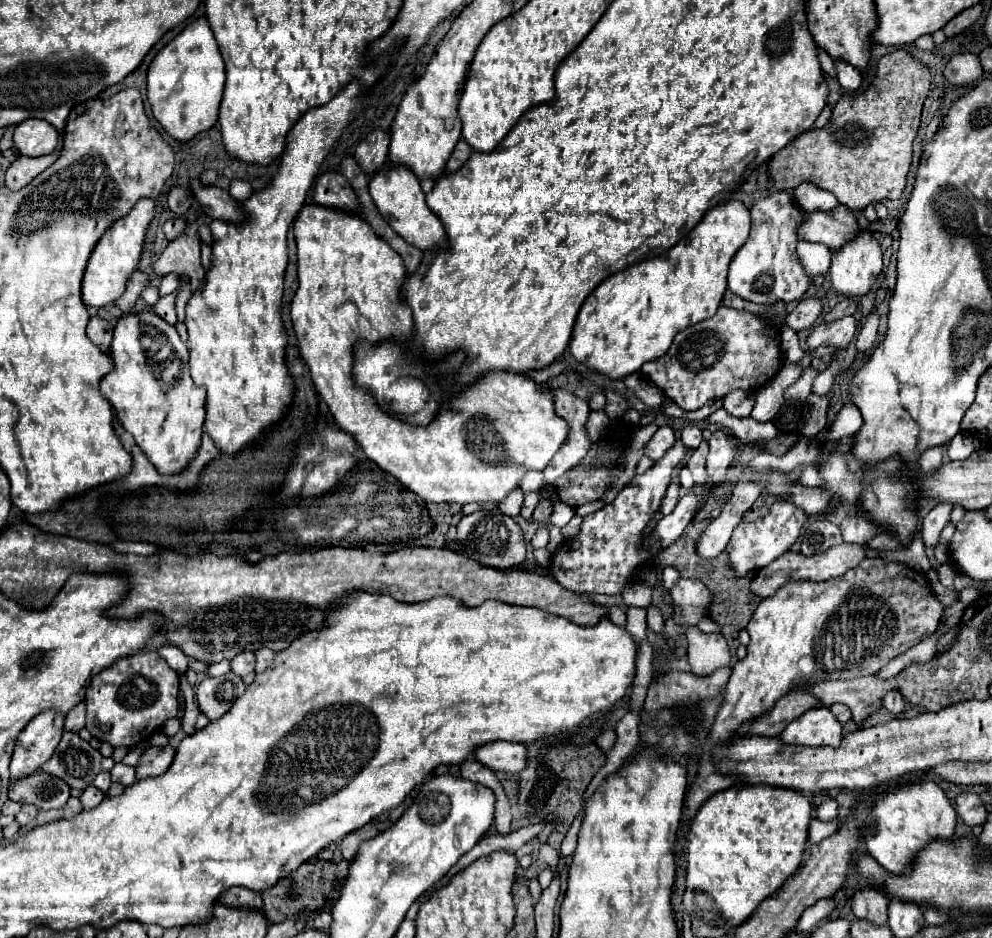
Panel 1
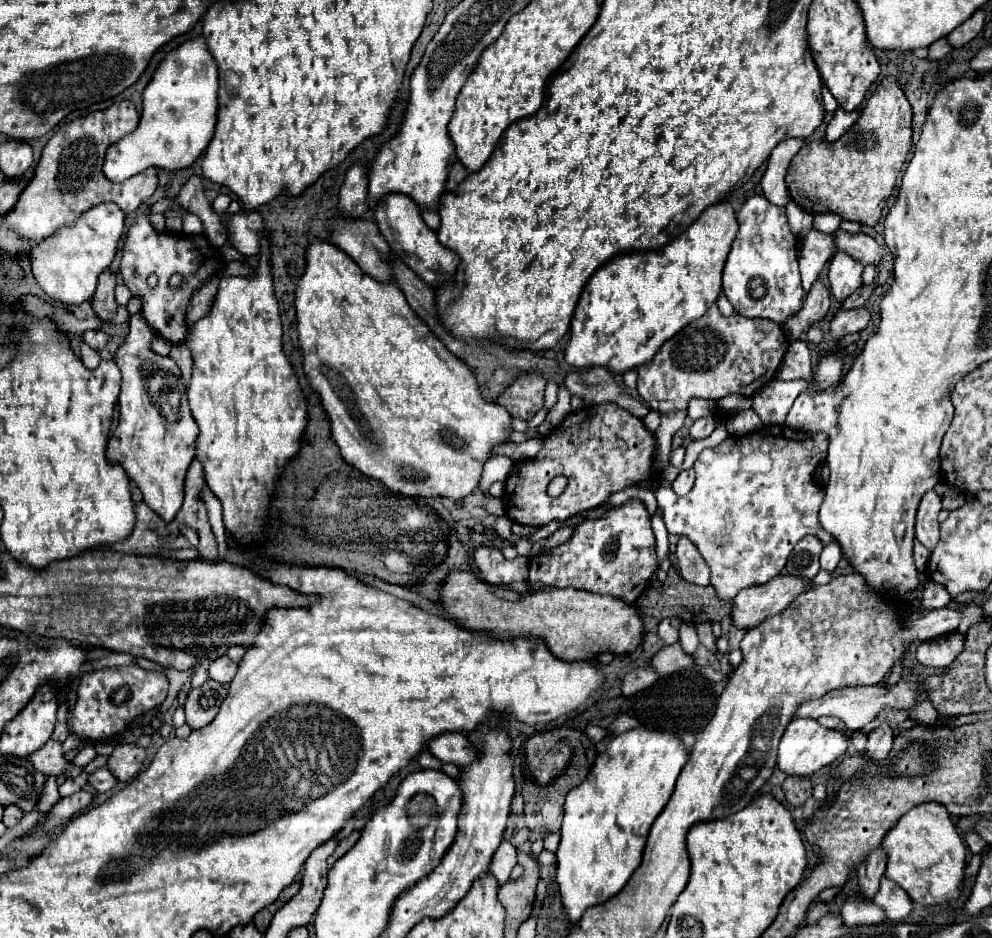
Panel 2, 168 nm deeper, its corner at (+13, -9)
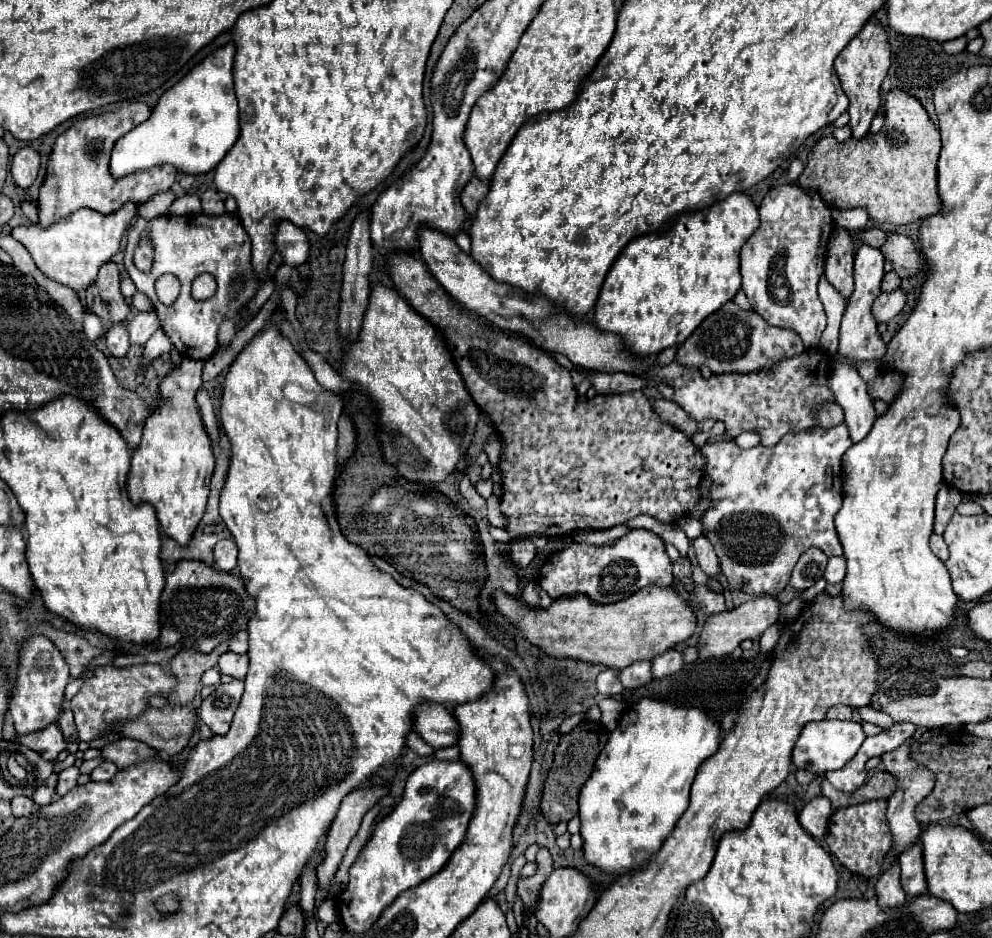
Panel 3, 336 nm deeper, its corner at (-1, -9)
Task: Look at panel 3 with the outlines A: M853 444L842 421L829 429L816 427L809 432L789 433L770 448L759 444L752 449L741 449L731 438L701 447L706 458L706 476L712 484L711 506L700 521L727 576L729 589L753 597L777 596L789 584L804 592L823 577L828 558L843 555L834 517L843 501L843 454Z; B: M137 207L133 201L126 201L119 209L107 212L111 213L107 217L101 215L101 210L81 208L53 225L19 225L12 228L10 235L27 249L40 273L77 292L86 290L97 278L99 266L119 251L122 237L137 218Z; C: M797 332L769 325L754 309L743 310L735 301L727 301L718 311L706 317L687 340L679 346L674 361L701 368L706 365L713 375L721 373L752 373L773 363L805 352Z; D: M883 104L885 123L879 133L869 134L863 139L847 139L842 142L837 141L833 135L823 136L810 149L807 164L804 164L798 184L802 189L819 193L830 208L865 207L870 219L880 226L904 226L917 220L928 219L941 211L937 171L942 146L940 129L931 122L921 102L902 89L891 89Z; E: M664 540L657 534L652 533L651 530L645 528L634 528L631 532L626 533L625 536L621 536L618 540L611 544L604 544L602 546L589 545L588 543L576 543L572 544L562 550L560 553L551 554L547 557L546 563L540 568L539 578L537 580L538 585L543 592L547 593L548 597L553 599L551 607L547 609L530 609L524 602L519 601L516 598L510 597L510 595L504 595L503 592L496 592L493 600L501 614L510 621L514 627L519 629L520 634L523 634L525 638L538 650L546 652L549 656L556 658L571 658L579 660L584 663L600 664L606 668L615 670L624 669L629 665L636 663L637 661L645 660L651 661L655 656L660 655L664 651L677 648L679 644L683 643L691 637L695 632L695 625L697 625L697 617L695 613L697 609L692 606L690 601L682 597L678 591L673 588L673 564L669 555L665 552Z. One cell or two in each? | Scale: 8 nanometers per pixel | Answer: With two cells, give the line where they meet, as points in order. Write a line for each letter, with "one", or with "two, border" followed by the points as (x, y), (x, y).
A: two, border (828, 557), (817, 546), (811, 546), (796, 561), (790, 572), (788, 583)
B: one
C: one
D: one
E: two, border (671, 586), (647, 584), (625, 599), (610, 604), (593, 603), (581, 593), (554, 600)

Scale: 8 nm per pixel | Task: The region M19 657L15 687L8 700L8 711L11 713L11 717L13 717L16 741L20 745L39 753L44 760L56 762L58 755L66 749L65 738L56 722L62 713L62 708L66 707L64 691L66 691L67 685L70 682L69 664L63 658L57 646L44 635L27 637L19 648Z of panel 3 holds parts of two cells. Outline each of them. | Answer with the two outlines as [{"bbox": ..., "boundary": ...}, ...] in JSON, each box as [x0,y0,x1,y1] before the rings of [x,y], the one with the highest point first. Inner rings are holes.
[{"bbox":[8,636,70,734],"boundary":[[[47,636],[27,637],[19,648],[17,679],[8,700],[8,711],[13,717],[16,734],[30,733],[56,723],[64,702],[64,691],[70,682],[70,667],[61,651]]]},{"bbox":[16,723,66,762],"boundary":[[[56,723],[30,733],[16,734],[16,741],[36,751],[46,761],[56,762],[58,755],[66,749],[65,738]]]}]

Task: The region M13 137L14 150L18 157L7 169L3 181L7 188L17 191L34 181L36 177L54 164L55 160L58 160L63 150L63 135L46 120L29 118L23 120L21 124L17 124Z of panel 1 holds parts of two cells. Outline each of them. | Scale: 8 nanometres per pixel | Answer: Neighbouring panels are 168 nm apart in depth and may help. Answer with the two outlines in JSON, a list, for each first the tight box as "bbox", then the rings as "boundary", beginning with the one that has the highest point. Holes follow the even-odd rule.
[{"bbox":[14,118,59,158],"boundary":[[[29,118],[17,124],[14,132],[14,150],[17,155],[30,158],[52,153],[59,144],[59,132],[52,124],[39,118]]]},{"bbox":[3,135,63,191],"boundary":[[[59,135],[59,144],[52,153],[37,158],[19,155],[7,169],[3,179],[4,185],[12,191],[21,190],[30,182],[34,181],[42,172],[58,160],[63,150],[63,135]]]}]

